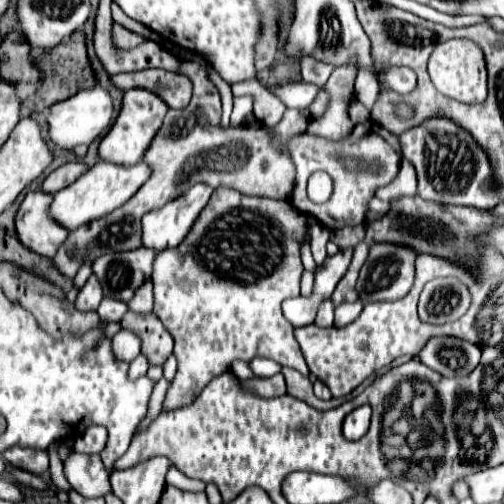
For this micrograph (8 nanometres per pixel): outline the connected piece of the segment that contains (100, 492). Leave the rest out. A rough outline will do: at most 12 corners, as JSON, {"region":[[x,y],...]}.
{"region":[[71,453],[63,471],[87,499],[111,493],[99,455]]}

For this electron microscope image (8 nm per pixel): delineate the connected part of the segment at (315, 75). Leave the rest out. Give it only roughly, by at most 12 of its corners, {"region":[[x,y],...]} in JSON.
{"region":[[305,55],[301,65],[303,81],[323,87],[333,65]]}

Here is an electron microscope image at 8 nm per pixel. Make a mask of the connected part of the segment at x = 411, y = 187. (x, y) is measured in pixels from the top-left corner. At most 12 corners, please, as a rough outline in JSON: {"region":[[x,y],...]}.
{"region":[[403,159],[397,179],[377,189],[379,199],[395,199],[417,193],[413,165]]}

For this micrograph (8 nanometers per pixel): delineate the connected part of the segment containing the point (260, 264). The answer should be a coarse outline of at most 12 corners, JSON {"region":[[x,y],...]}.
{"region":[[217,187],[153,265],[163,409],[233,359],[309,377],[281,313],[309,219]]}

